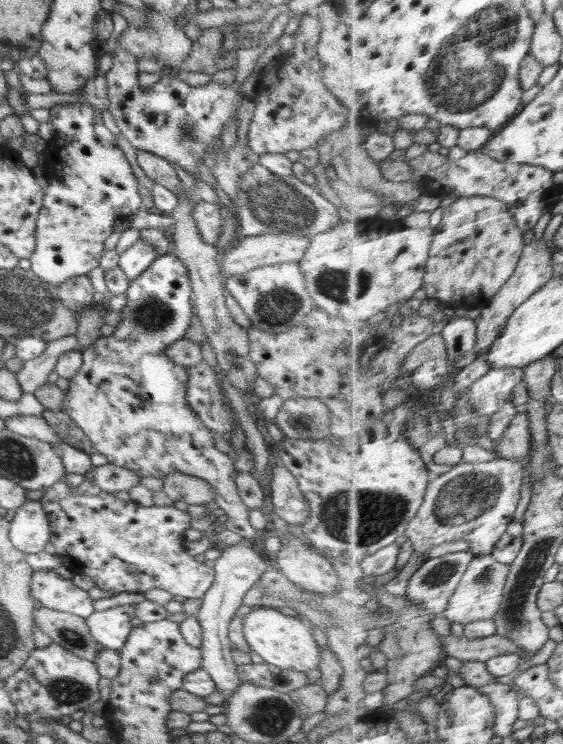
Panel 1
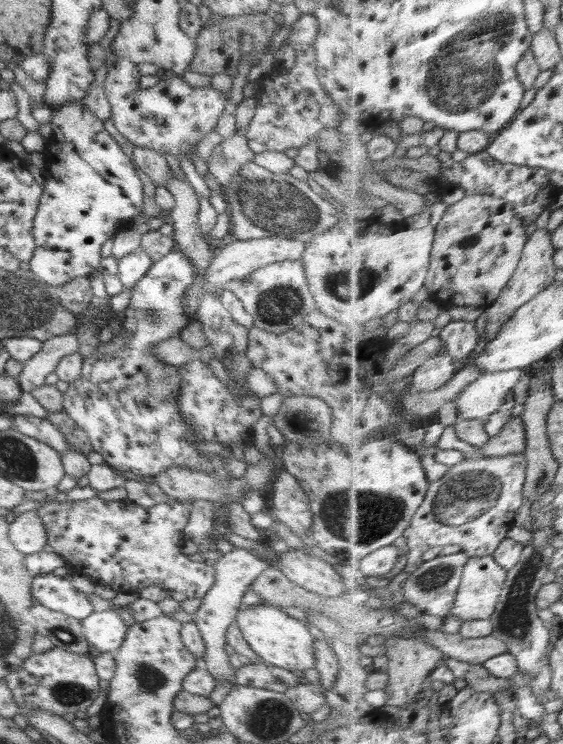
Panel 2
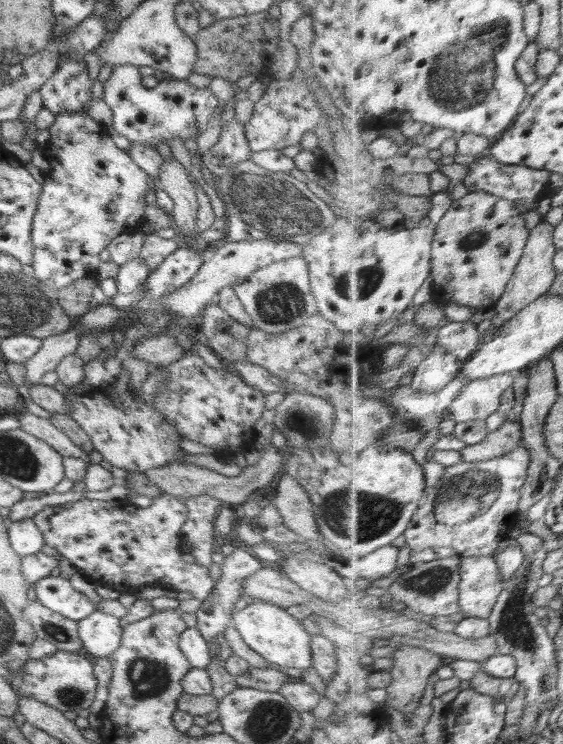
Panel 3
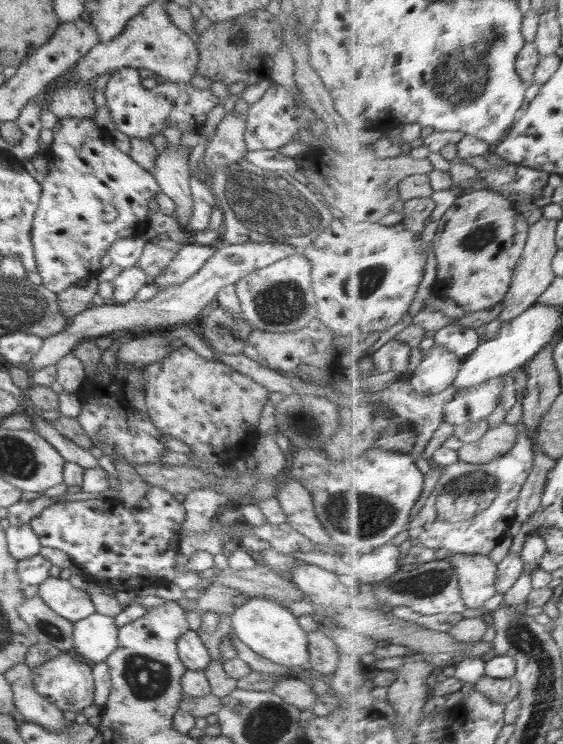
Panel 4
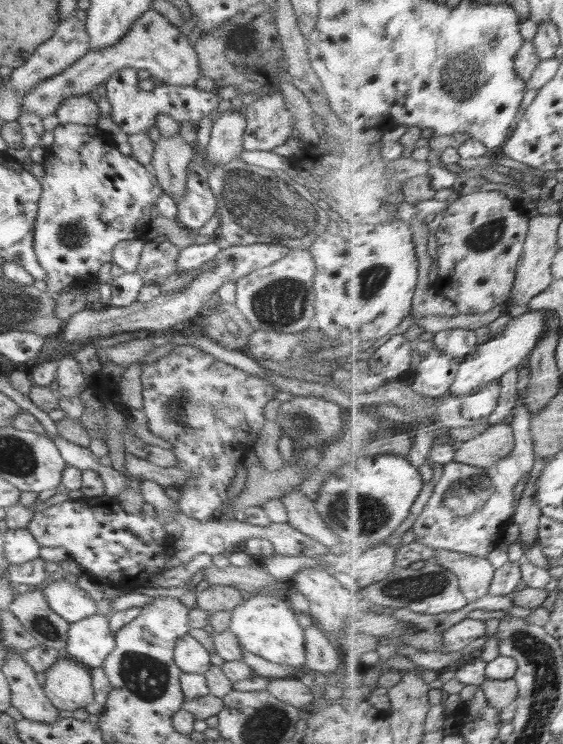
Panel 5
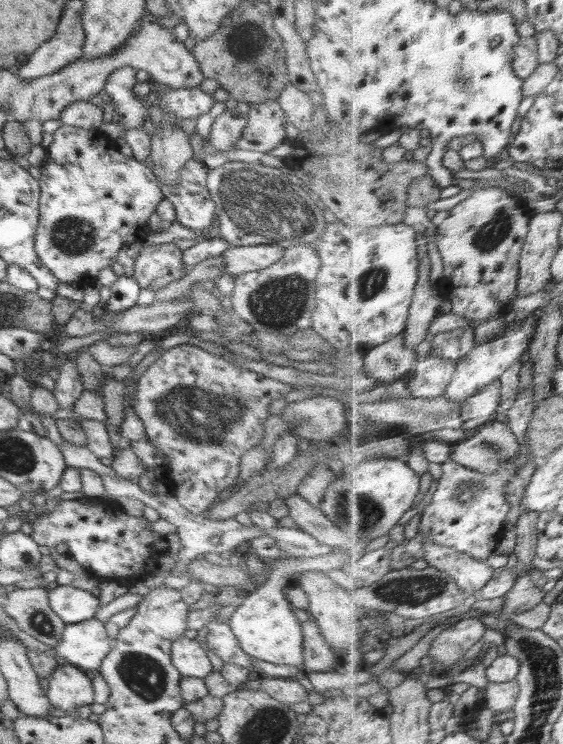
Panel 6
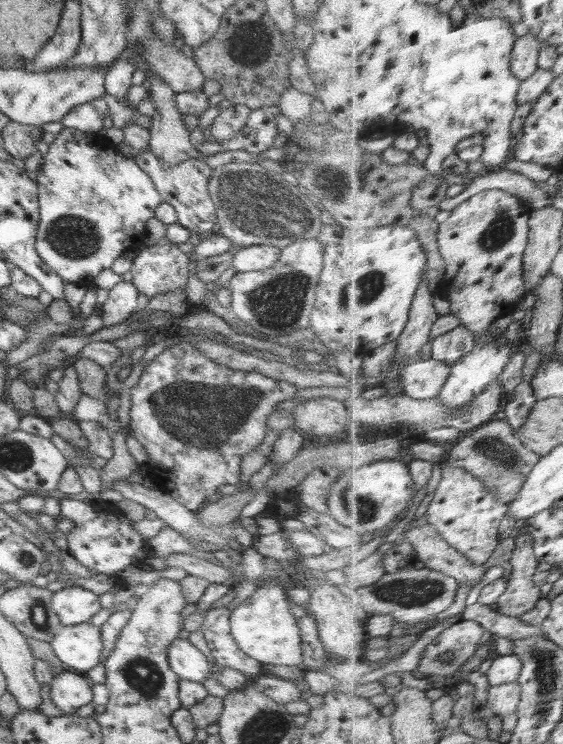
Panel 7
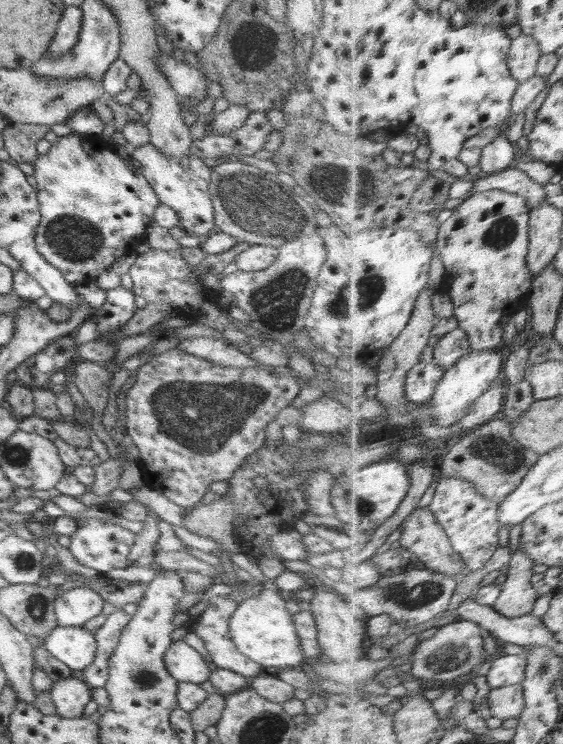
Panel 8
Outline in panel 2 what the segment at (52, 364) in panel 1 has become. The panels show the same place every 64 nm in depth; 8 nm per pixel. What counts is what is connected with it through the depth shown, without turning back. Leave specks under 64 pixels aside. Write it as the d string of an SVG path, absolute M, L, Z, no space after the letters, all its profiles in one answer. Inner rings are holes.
M61 335L43 342L42 349L33 358L23 364L18 384L22 392L30 392L43 386L46 377L55 372L60 360L75 351L75 342L71 336Z

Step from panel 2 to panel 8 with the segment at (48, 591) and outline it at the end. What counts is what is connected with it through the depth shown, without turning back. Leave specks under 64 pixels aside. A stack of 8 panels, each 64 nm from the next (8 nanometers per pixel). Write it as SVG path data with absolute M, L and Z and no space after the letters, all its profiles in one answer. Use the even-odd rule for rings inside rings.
M81 585L54 599L54 614L60 626L82 627L88 620L106 612L104 607L104 600L98 592Z

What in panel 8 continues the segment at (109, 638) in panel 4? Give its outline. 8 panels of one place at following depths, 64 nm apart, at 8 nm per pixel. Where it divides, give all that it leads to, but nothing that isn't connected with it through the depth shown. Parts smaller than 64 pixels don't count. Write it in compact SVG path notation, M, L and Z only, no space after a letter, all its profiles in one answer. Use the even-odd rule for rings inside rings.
M58 625L43 643L56 660L78 674L95 661L96 639L84 627Z

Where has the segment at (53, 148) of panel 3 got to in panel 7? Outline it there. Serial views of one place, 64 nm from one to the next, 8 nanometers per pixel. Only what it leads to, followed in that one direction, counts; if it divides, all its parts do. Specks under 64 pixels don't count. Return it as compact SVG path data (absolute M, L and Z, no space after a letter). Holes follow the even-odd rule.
M65 128L55 135L55 141L50 144L50 148L43 155L35 183L39 192L39 213L40 220L35 236L35 249L40 258L66 283L74 282L82 284L84 278L94 278L101 270L110 269L114 260L120 258L130 250L137 250L148 240L147 221L155 216L155 208L163 201L160 193L154 186L148 173L135 161L135 157L127 157L115 150L114 146L104 136L99 134L83 134L80 130Z

